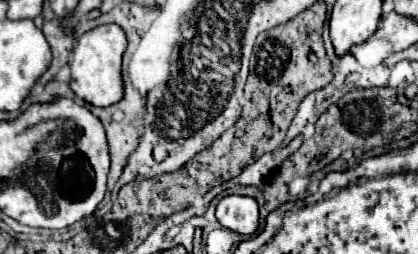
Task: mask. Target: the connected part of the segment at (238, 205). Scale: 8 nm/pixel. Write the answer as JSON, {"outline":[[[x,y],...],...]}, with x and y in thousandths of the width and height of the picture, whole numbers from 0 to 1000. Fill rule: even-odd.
{"outline":[[[541,768],[517,815],[517,854],[541,902],[603,925],[617,902],[617,799],[589,768]]]}

